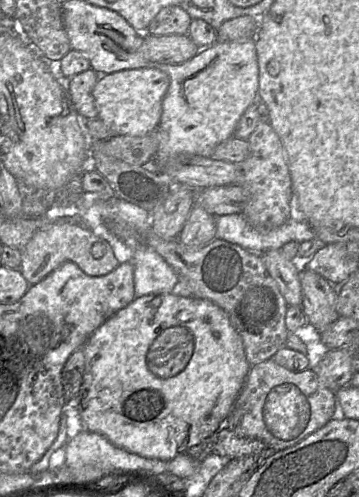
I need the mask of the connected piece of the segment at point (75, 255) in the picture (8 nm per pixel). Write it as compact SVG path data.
M62 222L49 224L39 230L21 250L20 270L30 285L37 284L67 261L75 263L89 276L104 276L119 266L112 246L80 224Z

